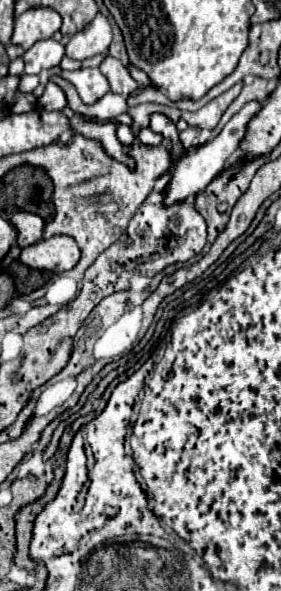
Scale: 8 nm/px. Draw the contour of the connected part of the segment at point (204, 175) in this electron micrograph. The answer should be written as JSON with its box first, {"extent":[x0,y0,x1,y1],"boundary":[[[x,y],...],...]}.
{"extent":[165,102,261,206],"boundary":[[[249,102],[241,108],[241,112],[237,112],[221,130],[219,136],[215,136],[213,140],[209,140],[205,146],[197,146],[197,148],[183,148],[181,140],[171,140],[173,146],[171,146],[171,166],[169,166],[169,186],[165,190],[165,206],[173,206],[177,202],[185,202],[189,200],[191,196],[197,196],[199,190],[205,190],[211,180],[215,176],[219,176],[223,172],[223,166],[225,162],[231,158],[231,154],[239,148],[239,142],[245,134],[245,126],[247,122],[251,120],[251,116],[261,108],[259,102]]]}

